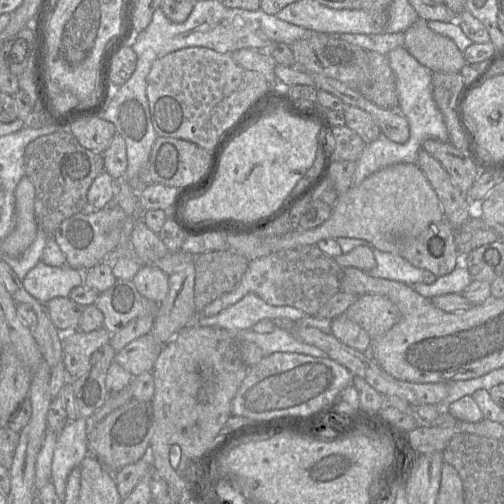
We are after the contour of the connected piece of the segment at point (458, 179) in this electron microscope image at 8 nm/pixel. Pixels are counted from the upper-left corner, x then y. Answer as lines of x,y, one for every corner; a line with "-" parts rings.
435,139
424,141
422,149
440,162
450,175
453,184
464,195
467,195
477,179
479,171
466,152
460,151
450,142
441,142

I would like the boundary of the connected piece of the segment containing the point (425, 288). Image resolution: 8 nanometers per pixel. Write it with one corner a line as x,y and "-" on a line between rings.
461,263
451,273
438,277
432,284
427,285
419,282
409,286
423,297
431,299
439,295
461,294
471,281
468,270

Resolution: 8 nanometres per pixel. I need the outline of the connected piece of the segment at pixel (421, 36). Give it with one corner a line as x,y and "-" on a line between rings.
420,18
404,32
404,48
433,73
460,73
467,64
453,40
435,33

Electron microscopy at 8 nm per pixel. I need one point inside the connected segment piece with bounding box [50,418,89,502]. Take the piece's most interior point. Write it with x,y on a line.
71,447

